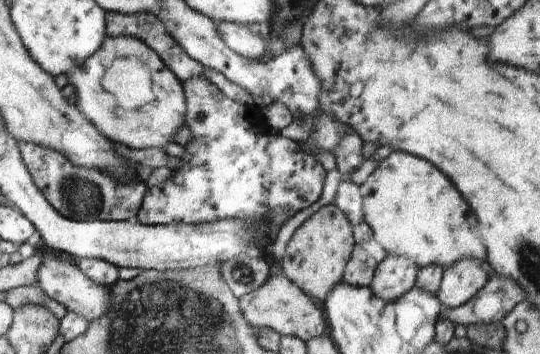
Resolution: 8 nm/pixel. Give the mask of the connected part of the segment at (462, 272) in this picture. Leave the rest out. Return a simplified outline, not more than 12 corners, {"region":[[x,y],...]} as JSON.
{"region":[[462,258],[444,270],[437,298],[457,308],[486,285],[491,271]]}

